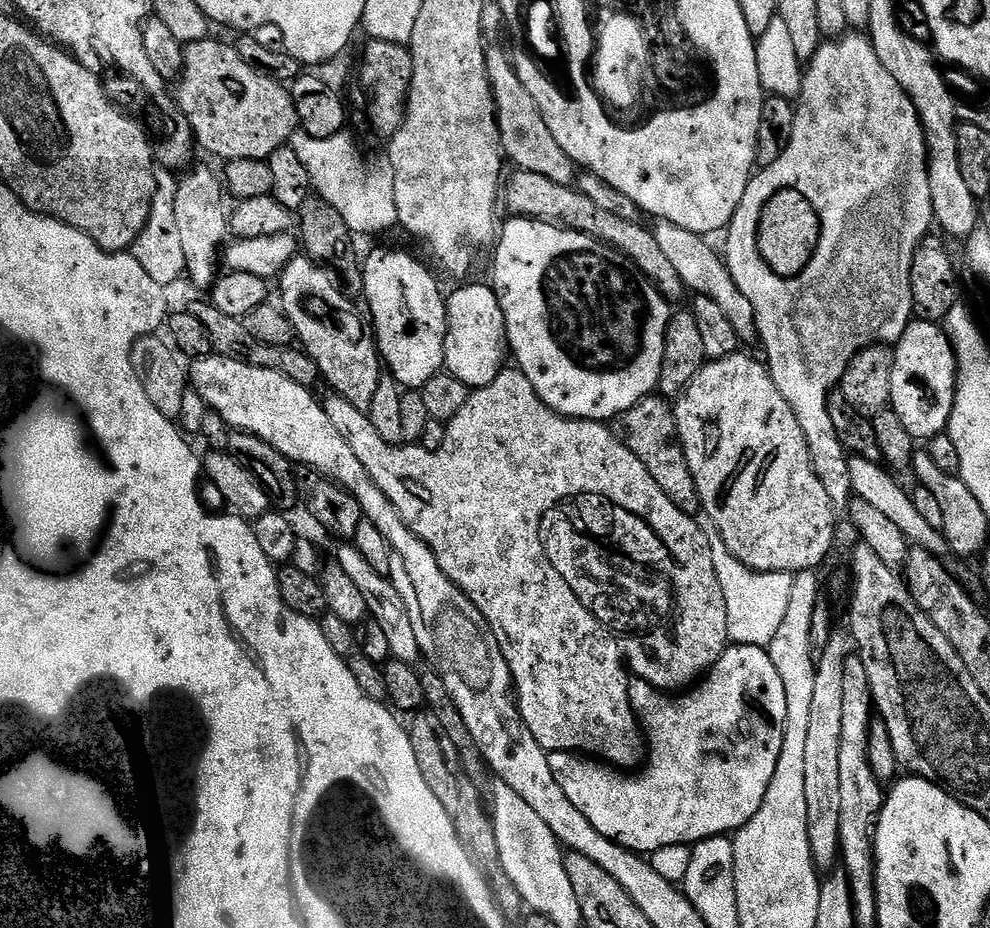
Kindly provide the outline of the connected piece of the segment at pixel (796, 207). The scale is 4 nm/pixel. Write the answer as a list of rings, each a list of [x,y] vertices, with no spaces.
[[[780,186],[770,194],[776,194],[776,200],[770,202],[762,220],[762,234],[760,234],[762,256],[758,254],[758,258],[768,268],[768,274],[776,278],[794,278],[800,276],[802,270],[806,268],[804,264],[810,258],[812,248],[816,244],[818,224],[810,206],[804,202],[804,196],[796,186]]]

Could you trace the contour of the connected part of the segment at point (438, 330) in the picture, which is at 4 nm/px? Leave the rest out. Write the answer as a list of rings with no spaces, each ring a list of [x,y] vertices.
[[[376,248],[363,261],[364,294],[372,311],[370,324],[383,367],[404,390],[419,390],[444,368],[444,339],[448,329],[445,293],[432,272],[408,252]]]

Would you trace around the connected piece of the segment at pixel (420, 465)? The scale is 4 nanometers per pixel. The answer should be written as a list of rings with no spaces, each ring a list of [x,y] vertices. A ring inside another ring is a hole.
[[[505,366],[494,382],[469,391],[466,406],[458,410],[453,420],[447,421],[444,445],[436,452],[412,442],[403,446],[386,442],[378,430],[374,430],[374,422],[370,422],[367,411],[346,402],[346,398],[341,396],[332,394],[329,397],[329,400],[323,401],[326,418],[330,418],[338,434],[346,438],[350,450],[354,450],[354,458],[366,466],[366,474],[370,474],[378,490],[386,494],[409,530],[432,547],[433,554],[438,558],[438,566],[442,566],[446,578],[453,580],[470,598],[470,602],[478,606],[494,630],[512,671],[520,717],[544,751],[549,754],[598,754],[601,761],[617,769],[639,769],[646,760],[646,736],[632,708],[628,671],[633,672],[633,677],[645,680],[655,688],[680,690],[683,684],[691,685],[697,678],[703,677],[730,644],[726,598],[722,598],[722,582],[718,582],[718,574],[714,570],[714,554],[710,554],[710,542],[706,542],[706,534],[702,534],[699,519],[682,514],[682,510],[678,510],[678,506],[674,506],[674,502],[670,502],[670,498],[658,490],[658,482],[650,478],[650,470],[638,462],[635,454],[620,441],[619,435],[613,429],[612,432],[608,429],[611,427],[607,423],[559,416],[554,409],[546,406],[546,402],[542,402],[542,398],[538,398],[534,386],[530,386],[530,378],[526,378],[526,374],[522,374],[515,366]]]

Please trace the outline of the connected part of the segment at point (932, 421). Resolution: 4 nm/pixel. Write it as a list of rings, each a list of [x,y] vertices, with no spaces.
[[[913,319],[912,323],[906,326],[902,338],[896,341],[892,357],[894,374],[890,382],[892,391],[890,408],[896,412],[898,418],[902,420],[902,425],[916,442],[927,442],[932,437],[941,435],[950,422],[956,397],[956,359],[943,327],[940,324],[932,324],[929,320]]]

